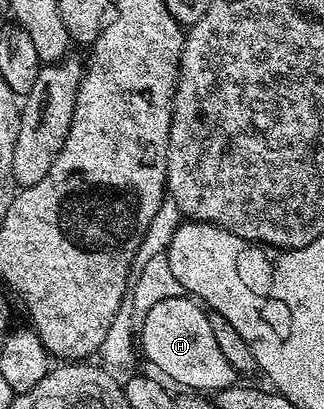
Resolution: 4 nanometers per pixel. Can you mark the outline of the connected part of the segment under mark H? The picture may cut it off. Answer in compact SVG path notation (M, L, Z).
M188 296L162 300L139 323L139 350L157 370L166 374L170 383L178 382L181 388L193 392L216 392L234 385L231 380L233 365L223 356L211 332L209 314L201 311Z

